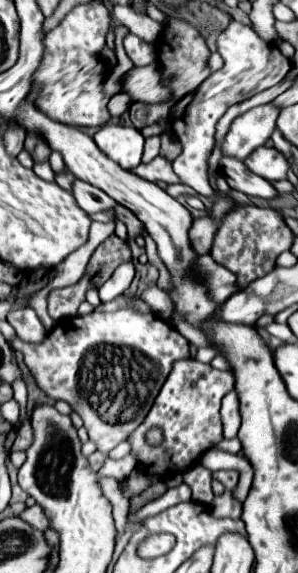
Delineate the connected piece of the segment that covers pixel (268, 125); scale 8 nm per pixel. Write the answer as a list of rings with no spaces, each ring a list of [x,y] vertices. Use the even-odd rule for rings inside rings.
[[[271,102],[237,116],[225,136],[223,156],[235,156],[239,160],[245,160],[255,148],[263,146],[275,130],[275,120],[279,112],[281,108]]]

